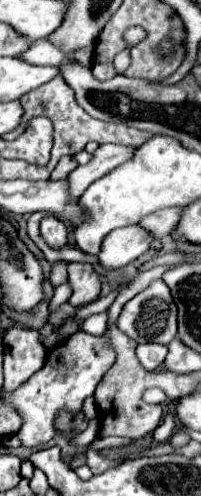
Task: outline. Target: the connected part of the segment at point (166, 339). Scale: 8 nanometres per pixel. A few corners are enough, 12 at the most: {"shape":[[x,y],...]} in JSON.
{"shape":[[163,279],[125,303],[119,329],[169,345],[177,307]]}

